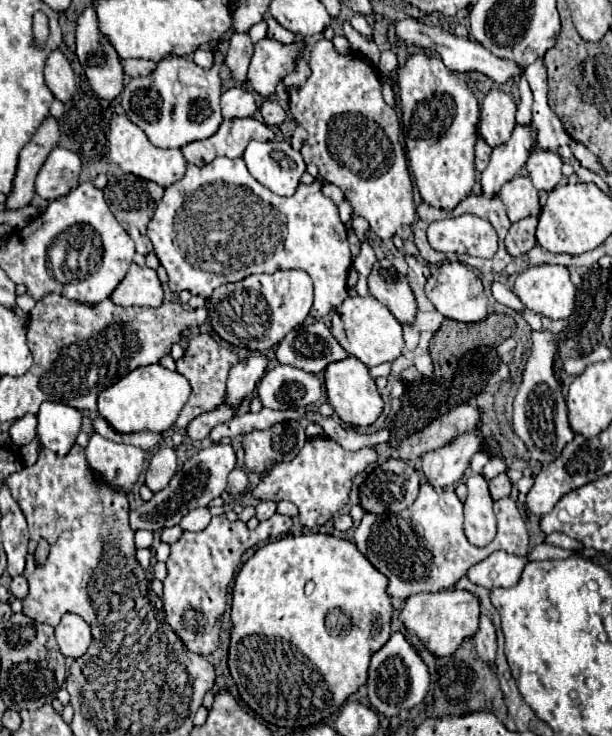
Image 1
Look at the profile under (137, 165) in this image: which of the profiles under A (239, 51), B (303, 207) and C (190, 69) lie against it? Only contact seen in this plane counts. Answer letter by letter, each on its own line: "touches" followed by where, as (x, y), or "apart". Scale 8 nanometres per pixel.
A: apart
B: touches (179, 179)
C: touches (147, 135)

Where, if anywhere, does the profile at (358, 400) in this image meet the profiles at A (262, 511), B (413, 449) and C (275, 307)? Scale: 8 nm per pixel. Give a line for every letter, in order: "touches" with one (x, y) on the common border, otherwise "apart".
A: apart
B: apart
C: apart

